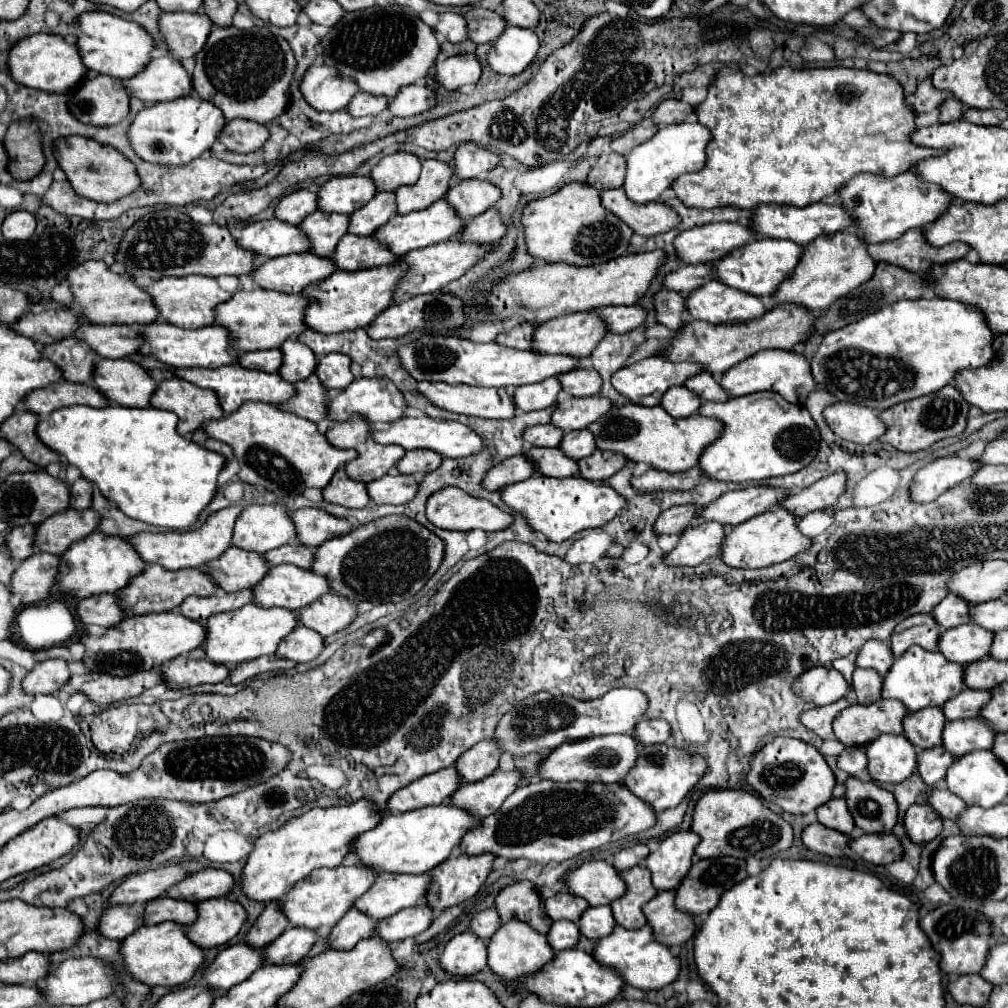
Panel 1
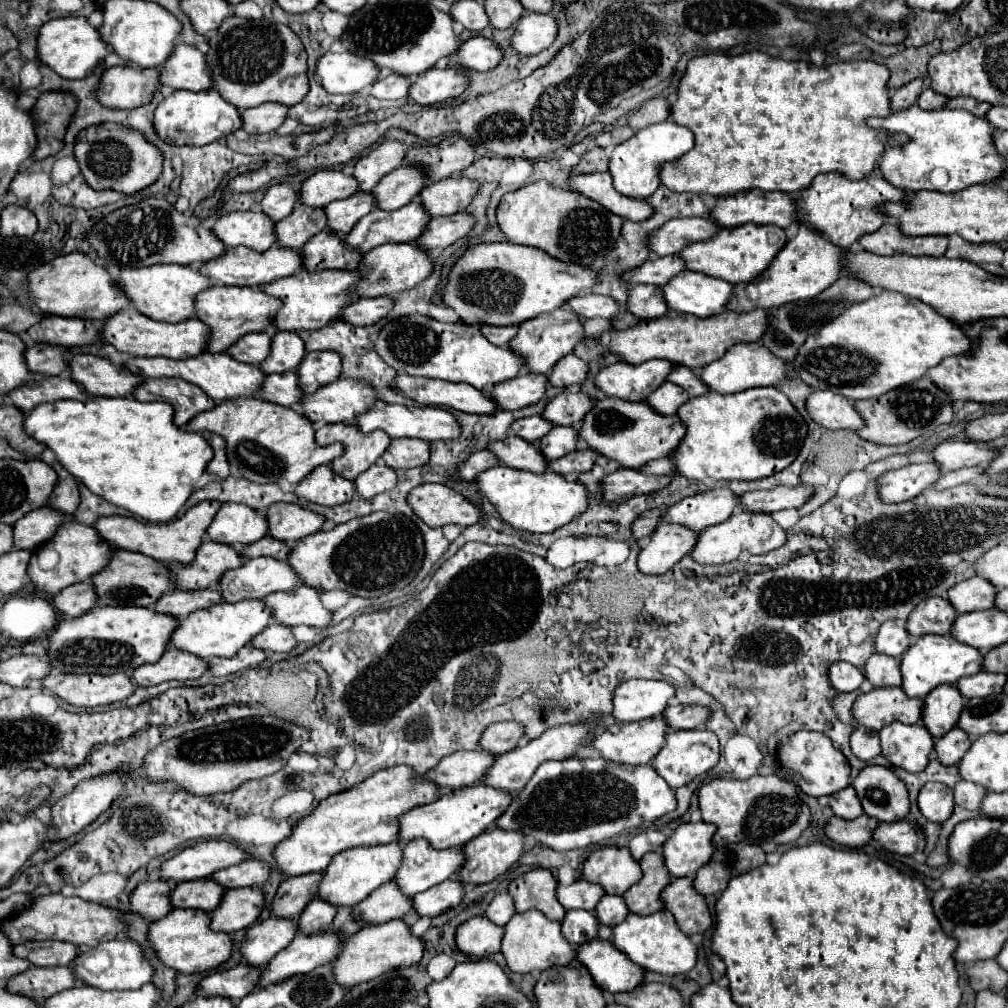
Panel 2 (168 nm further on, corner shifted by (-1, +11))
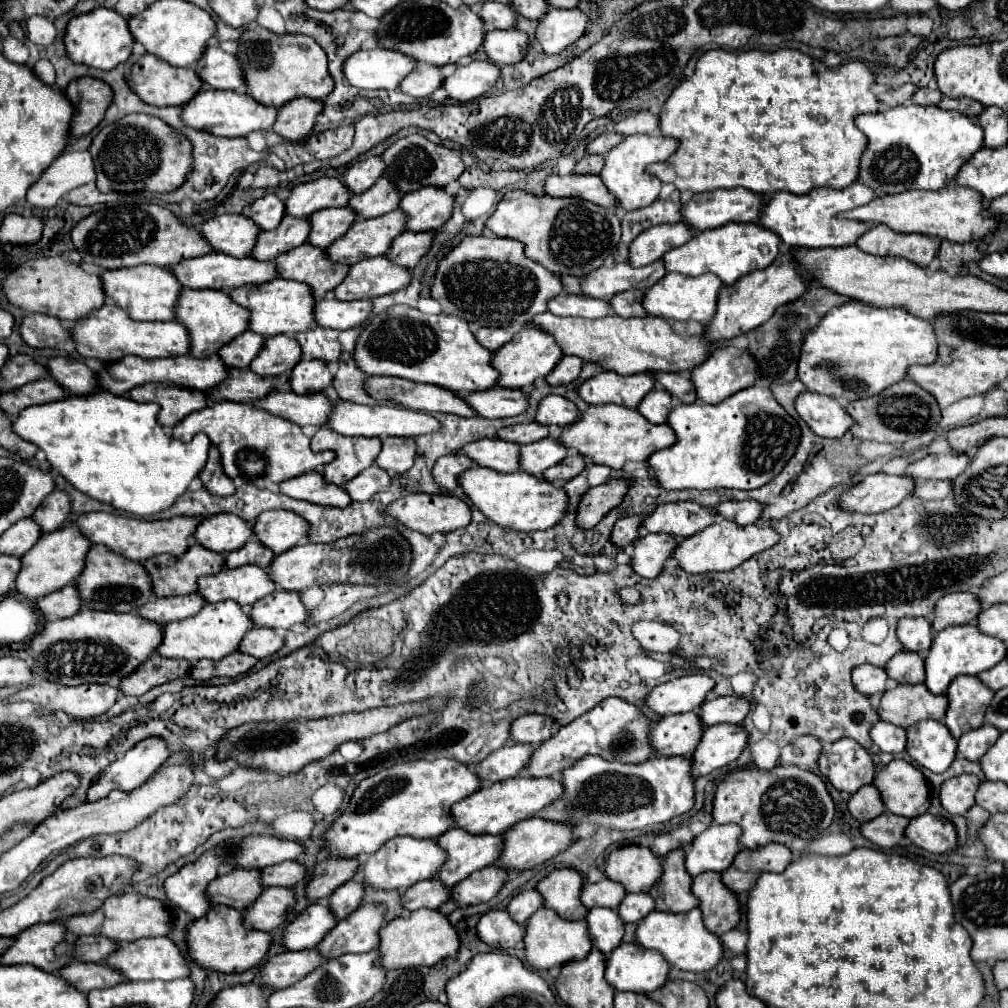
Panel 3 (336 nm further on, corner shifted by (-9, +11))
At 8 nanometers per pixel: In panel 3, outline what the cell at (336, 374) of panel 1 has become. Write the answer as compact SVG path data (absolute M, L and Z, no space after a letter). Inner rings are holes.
M301 360L289 376L289 384L297 394L323 392L327 386L331 386L331 382L333 376L323 360Z

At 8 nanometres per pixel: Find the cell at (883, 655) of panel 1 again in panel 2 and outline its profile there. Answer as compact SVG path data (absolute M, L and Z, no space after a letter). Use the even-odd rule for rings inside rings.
M887 620L885 624L881 624L879 634L875 638L875 648L879 654L901 658L909 646L911 646L911 636L907 634L907 628L903 624L897 624L895 620Z

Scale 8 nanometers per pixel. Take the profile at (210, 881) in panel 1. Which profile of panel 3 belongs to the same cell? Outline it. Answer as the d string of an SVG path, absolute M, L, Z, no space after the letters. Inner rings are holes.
M293 860L293 862L281 862L275 866L261 868L261 884L263 886L293 886L299 882L305 874L305 868Z

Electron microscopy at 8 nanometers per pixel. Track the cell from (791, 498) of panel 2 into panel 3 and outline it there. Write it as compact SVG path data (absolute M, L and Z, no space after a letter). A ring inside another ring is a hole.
M729 500L729 502L723 502L717 506L717 512L721 516L725 516L727 520L735 520L741 526L757 522L763 516L763 510L765 510L765 506L757 500L741 500L741 502Z

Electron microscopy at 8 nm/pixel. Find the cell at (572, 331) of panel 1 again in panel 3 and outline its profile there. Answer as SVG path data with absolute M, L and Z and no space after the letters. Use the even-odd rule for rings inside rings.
M527 324L523 326L503 348L499 348L495 352L495 368L499 368L501 378L499 378L499 386L503 388L525 388L535 384L539 378L545 378L563 358L563 350L557 344L557 340L547 334L545 330Z

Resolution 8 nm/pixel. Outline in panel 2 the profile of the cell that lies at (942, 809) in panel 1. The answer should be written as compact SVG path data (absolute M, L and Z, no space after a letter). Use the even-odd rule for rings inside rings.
M957 782L955 784L955 804L967 808L967 810L979 810L979 804L983 800L983 796L987 794L987 790L979 784L973 784L973 782Z

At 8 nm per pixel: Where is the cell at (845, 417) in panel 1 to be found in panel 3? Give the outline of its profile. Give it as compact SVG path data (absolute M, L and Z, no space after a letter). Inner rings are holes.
M803 392L797 398L795 408L799 416L809 424L809 428L813 428L813 432L823 438L843 436L855 424L855 420L837 400L817 392Z

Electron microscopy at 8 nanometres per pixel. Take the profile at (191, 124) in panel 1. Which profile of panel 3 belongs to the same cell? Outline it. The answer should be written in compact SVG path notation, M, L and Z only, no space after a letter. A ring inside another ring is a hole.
M201 88L181 108L183 124L187 124L189 128L195 128L195 130L203 130L213 136L225 136L225 138L245 136L247 132L255 132L255 130L269 130L275 122L275 116L277 116L277 108L273 108L273 106L263 106L239 92L213 90L213 88Z

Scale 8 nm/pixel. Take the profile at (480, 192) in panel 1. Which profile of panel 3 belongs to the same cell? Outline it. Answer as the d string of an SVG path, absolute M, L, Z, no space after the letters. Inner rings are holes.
M425 186L415 192L407 192L401 200L403 212L407 212L407 230L423 232L441 228L453 212L455 196L443 188Z

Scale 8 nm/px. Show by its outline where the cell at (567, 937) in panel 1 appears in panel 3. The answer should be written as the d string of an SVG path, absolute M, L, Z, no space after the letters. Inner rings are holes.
M591 908L585 920L593 946L605 956L621 944L623 922L619 916L615 916L613 908Z

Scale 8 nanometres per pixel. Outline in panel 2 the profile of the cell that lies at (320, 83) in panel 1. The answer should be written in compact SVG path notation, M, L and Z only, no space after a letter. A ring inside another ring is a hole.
M327 52L317 62L317 76L327 92L353 94L371 88L371 84L379 78L379 68L375 68L371 60L361 60L351 52Z

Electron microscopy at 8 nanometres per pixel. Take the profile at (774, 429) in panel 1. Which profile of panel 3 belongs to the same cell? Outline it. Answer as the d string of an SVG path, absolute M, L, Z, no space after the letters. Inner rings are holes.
M765 384L745 388L719 404L679 404L673 408L667 424L675 430L677 444L649 458L657 482L667 490L761 488L785 468L801 440L797 420L785 412Z

